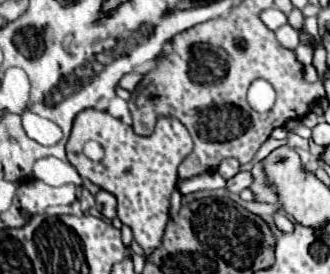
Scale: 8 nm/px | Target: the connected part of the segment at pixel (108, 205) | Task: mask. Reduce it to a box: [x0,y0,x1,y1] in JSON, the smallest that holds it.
[96,191,116,219]

